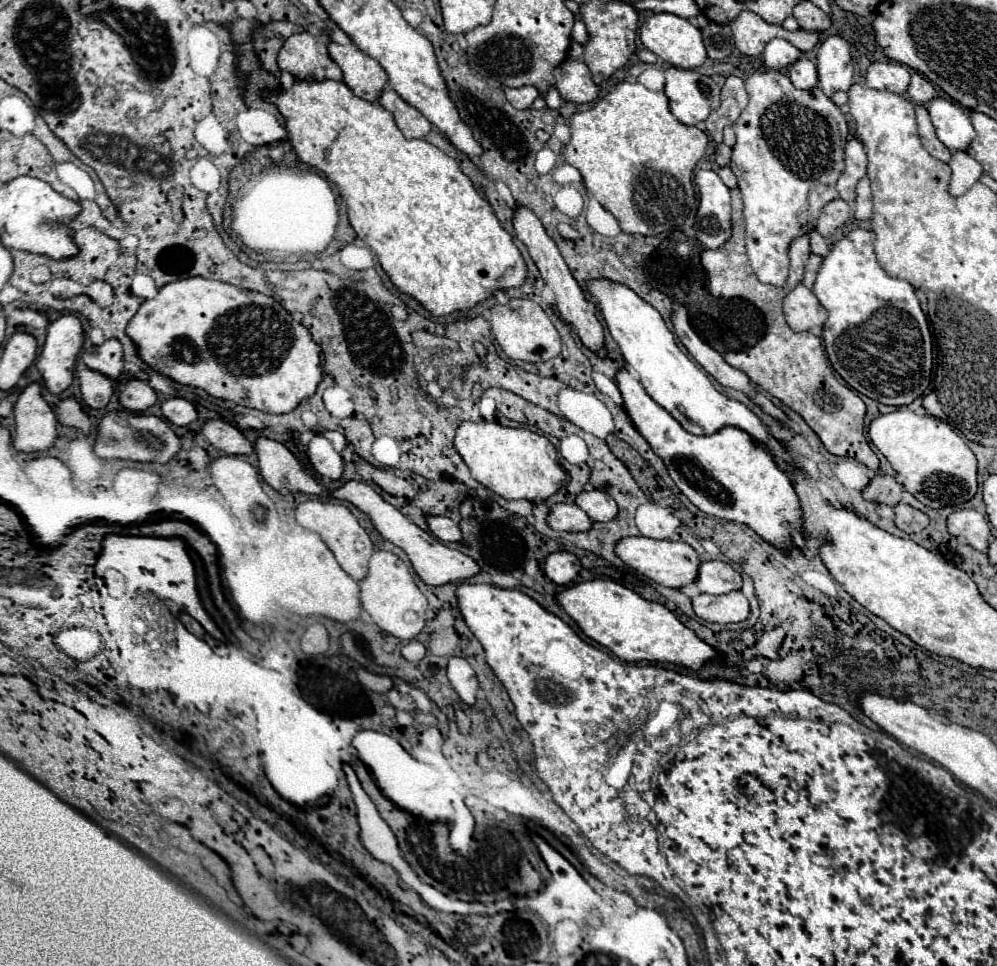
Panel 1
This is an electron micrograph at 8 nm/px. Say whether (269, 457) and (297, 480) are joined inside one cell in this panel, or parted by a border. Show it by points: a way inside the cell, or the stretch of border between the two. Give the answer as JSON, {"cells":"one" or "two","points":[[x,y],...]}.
{"cells":"one","points":[[284,467]]}

